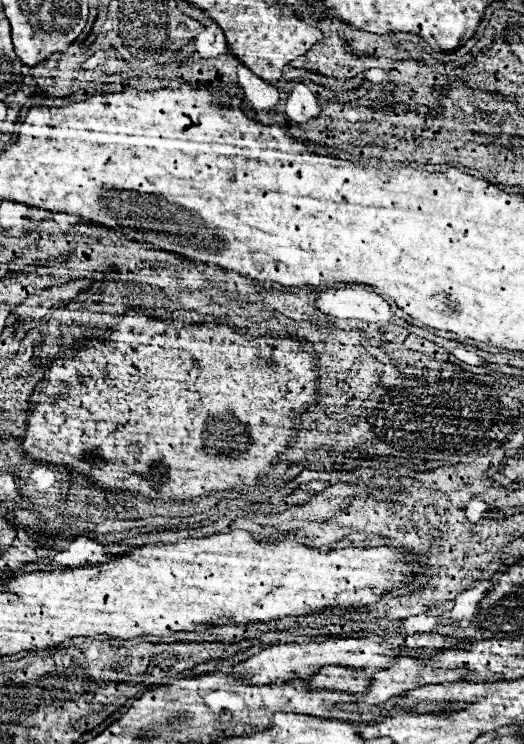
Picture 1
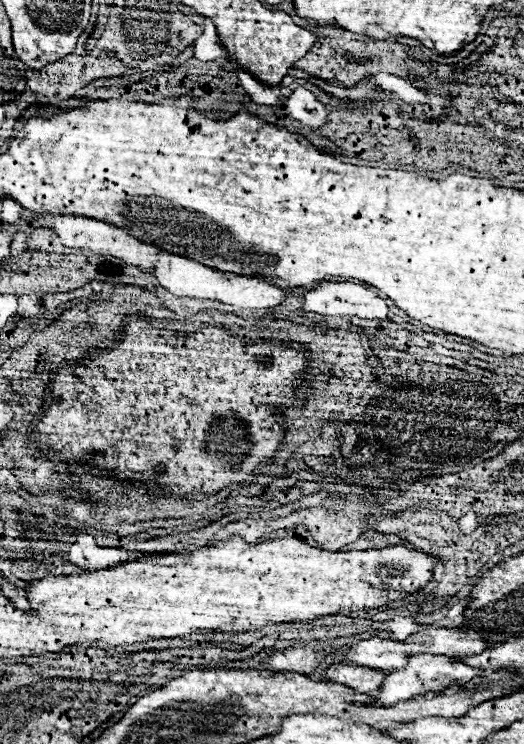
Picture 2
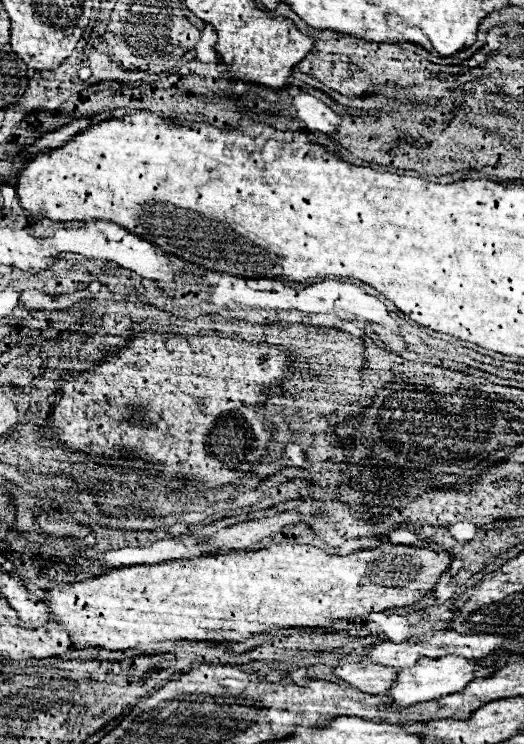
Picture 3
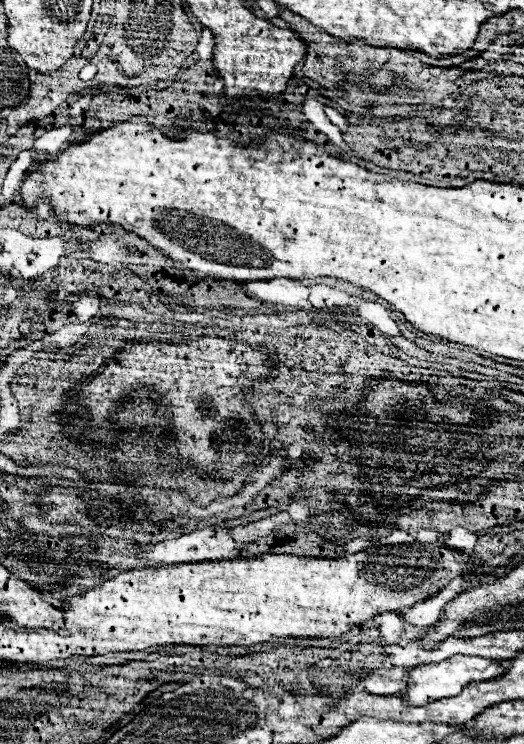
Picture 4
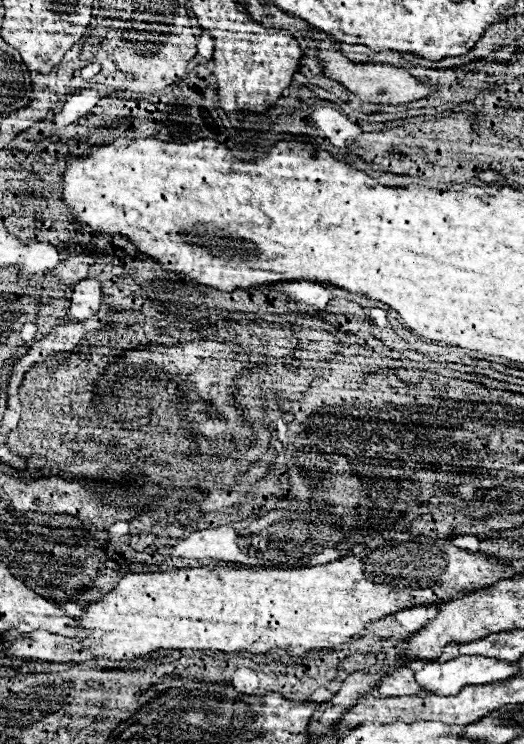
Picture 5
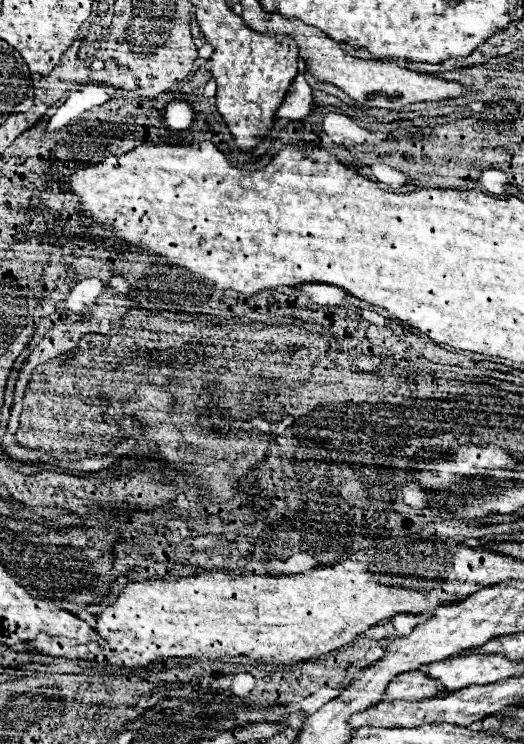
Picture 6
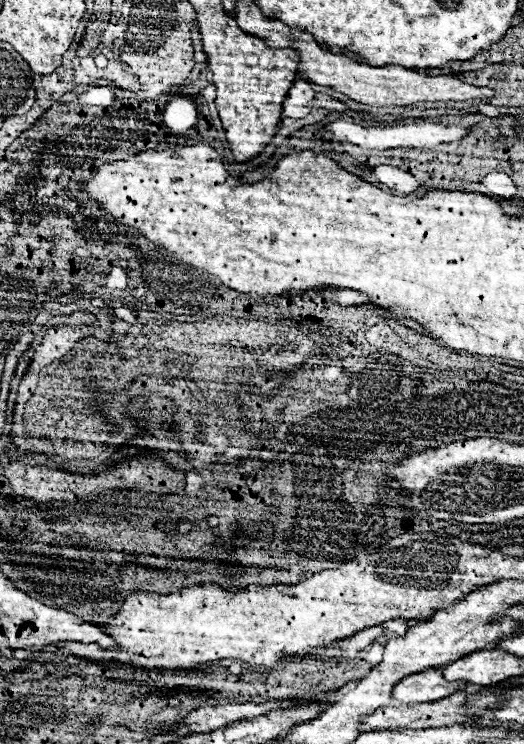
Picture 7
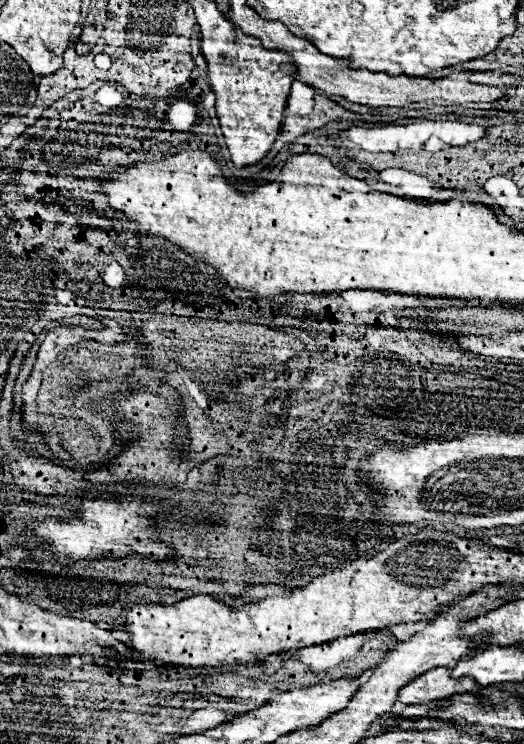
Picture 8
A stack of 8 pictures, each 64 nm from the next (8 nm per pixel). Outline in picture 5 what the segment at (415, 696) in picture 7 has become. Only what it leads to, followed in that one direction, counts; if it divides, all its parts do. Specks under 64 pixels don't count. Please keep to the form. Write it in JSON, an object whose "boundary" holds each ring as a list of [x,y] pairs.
{"boundary":[[[398,668],[394,674],[386,676],[382,684],[376,688],[376,696],[394,698],[394,696],[418,696],[424,694],[424,688],[416,684],[414,670],[410,668]]]}

